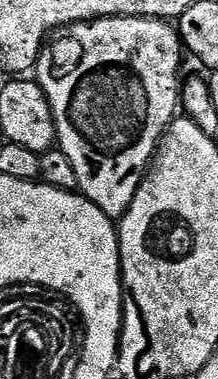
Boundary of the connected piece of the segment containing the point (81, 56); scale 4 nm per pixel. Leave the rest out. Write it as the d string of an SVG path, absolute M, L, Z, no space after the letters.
M102 16L99 20L82 20L79 24L69 24L66 28L58 29L54 39L44 44L42 52L39 53L39 63L35 65L33 72L39 85L45 90L49 98L49 106L53 110L57 146L69 157L69 162L73 162L73 170L77 170L78 191L92 200L107 216L121 218L129 210L139 189L139 183L143 181L143 176L155 159L155 153L164 132L171 127L172 120L176 119L180 111L181 75L179 76L179 71L183 68L183 56L185 57L185 49L182 40L179 39L176 25L150 16Z

